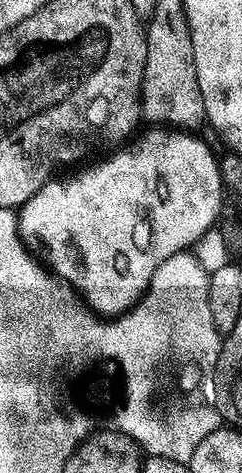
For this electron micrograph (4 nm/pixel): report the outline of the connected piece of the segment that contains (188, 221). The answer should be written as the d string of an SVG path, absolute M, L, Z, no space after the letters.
M182 129L146 130L150 131L144 132L145 130L143 130L133 142L115 150L113 153L107 154L105 156L107 159L103 163L96 164L95 167L86 167L83 171L78 171L75 175L68 176L67 179L50 178L17 212L18 234L21 235L22 242L34 253L38 253L38 250L42 247L43 253L46 254L47 260L45 259L45 262L48 264L49 270L61 282L70 284L78 292L82 302L99 317L117 317L126 314L150 287L150 282L156 273L156 269L160 269L160 265L164 261L168 261L168 257L172 257L181 251L190 251L197 240L218 223L216 222L218 214L222 211L224 192L220 169L218 168L219 160L211 151L209 145L197 134L187 133Z

